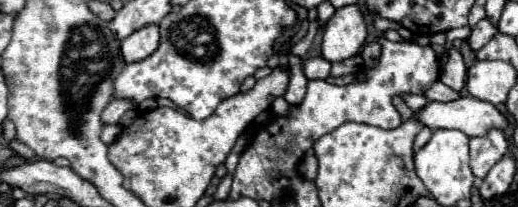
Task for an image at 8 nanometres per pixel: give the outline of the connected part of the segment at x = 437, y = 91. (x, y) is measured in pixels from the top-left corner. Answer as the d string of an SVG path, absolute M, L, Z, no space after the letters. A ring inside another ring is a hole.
M440 80L435 81L433 85L431 85L431 89L427 91L427 99L429 101L443 101L443 103L447 103L447 101L455 101L455 99L459 99L461 95L457 93L457 91L453 91L451 87L447 87L445 83L441 83Z

